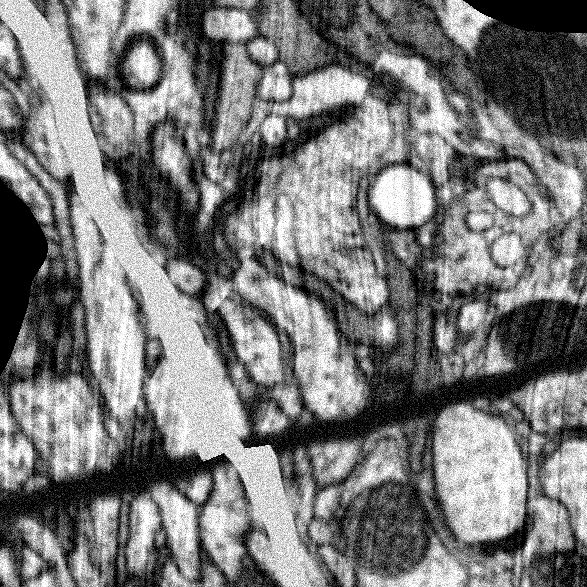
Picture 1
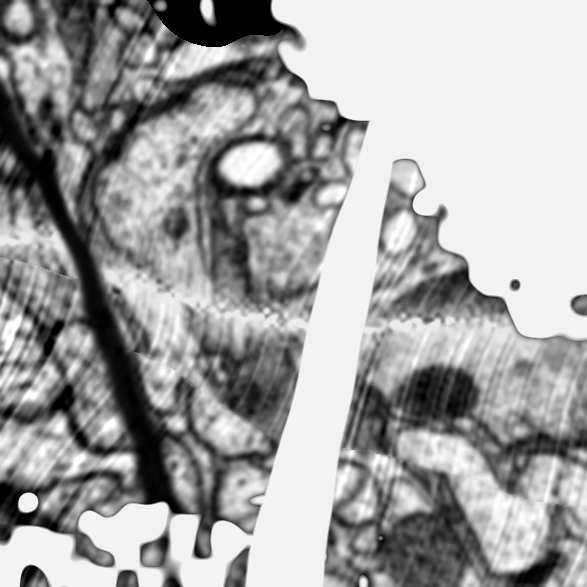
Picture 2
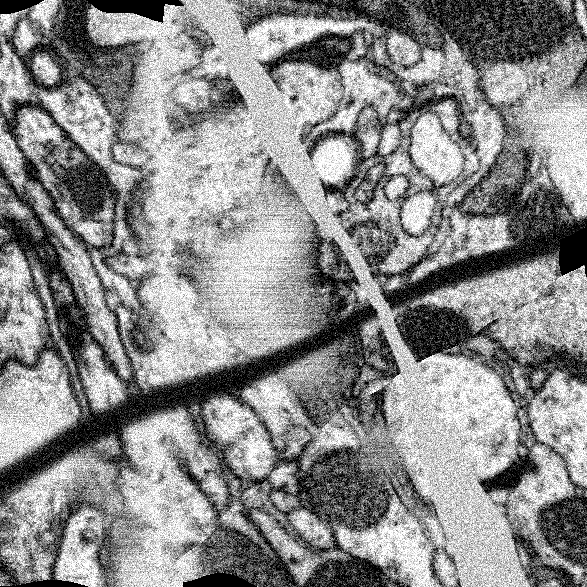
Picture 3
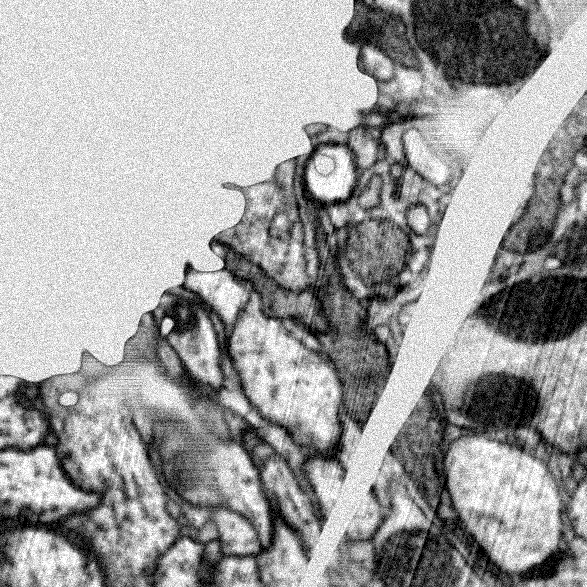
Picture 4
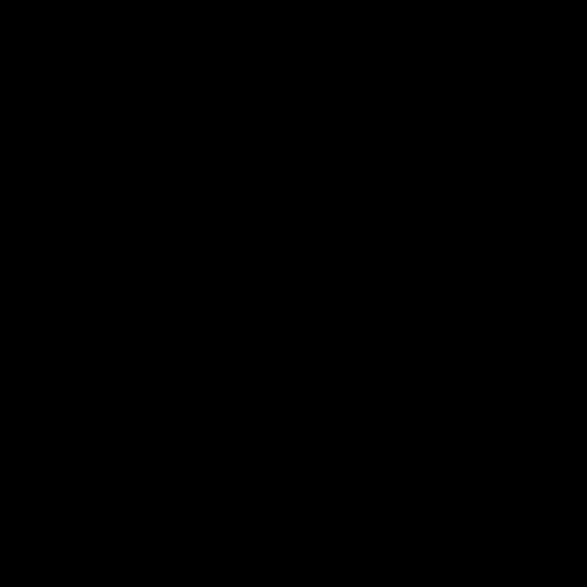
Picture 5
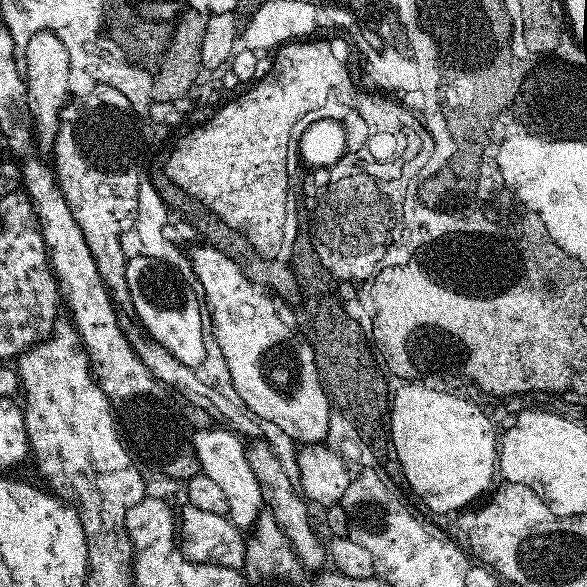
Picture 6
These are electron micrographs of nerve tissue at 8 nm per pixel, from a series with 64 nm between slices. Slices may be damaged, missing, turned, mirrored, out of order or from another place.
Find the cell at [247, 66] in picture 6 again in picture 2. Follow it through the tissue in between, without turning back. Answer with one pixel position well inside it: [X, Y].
[145, 91]

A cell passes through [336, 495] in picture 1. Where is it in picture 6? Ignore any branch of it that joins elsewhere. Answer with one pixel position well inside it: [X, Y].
[337, 519]

